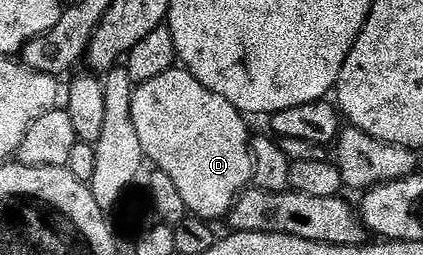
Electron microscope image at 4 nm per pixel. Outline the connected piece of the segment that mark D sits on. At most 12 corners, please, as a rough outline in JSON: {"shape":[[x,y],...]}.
{"shape":[[184,67],[136,84],[144,158],[190,216],[252,184],[246,116]]}

